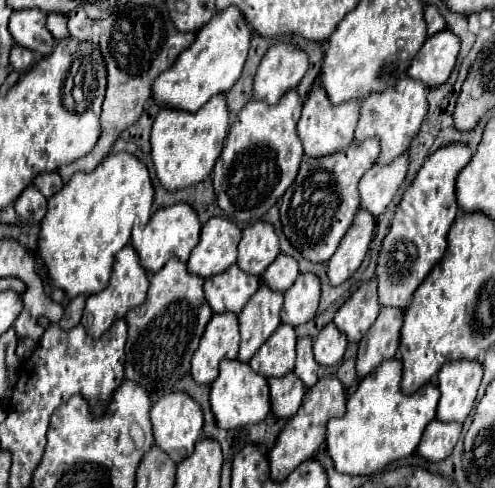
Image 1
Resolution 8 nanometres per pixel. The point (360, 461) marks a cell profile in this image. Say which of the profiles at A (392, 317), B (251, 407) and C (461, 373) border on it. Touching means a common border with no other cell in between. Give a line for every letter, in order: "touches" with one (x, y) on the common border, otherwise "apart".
A: touches (378, 365)
B: apart
C: touches (438, 398)

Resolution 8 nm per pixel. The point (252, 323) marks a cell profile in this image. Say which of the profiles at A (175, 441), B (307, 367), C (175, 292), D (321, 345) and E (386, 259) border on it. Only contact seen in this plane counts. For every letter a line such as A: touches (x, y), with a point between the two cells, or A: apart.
A: apart
B: apart
C: apart
D: apart
E: apart

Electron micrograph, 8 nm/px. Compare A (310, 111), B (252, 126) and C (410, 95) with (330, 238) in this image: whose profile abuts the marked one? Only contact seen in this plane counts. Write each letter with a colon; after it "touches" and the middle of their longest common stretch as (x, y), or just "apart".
A: touches (328, 154)
B: touches (292, 182)
C: touches (377, 144)

